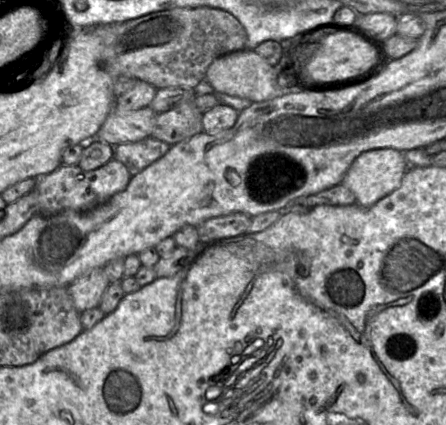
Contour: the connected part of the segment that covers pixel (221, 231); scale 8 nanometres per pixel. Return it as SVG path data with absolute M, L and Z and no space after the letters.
M241 212L212 217L197 226L201 245L248 233L249 215Z

